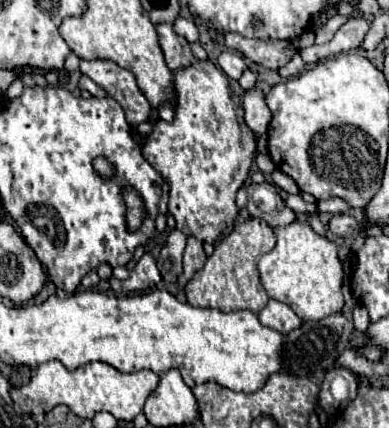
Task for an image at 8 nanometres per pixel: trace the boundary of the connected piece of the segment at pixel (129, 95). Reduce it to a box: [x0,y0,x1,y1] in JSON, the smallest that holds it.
[81,60,151,126]

